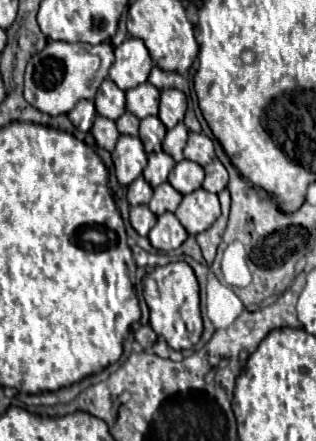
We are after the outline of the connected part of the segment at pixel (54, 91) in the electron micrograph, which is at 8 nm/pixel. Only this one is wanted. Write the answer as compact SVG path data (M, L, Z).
M48 42L46 48L38 54L34 54L28 60L26 74L24 74L24 98L28 104L38 108L44 114L58 116L58 114L68 114L78 100L92 100L102 84L104 78L108 78L108 68L114 62L114 48L110 44L68 44L68 42Z

